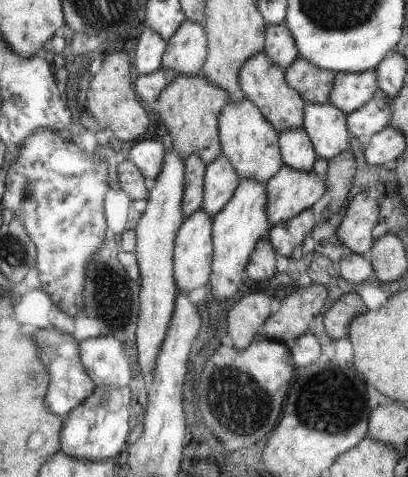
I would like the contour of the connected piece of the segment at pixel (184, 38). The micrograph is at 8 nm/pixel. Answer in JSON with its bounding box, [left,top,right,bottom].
[161,20,208,77]

